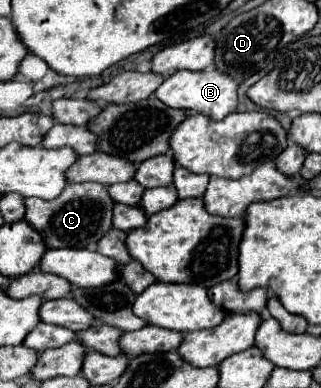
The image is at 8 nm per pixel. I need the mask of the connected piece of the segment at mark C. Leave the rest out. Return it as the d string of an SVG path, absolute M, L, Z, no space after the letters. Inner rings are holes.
M69 183L65 191L53 199L25 199L25 221L29 221L41 235L45 237L47 247L59 249L59 247L95 247L97 241L111 231L111 211L115 201L109 197L107 187L101 183Z

